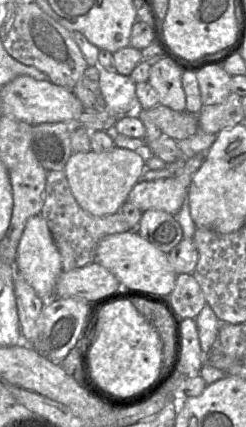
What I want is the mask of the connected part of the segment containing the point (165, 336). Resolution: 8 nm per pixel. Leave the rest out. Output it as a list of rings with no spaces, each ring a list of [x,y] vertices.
[[[134,299],[132,304],[142,313],[157,330],[163,349],[168,352],[168,358],[173,351],[173,321],[168,311],[160,304],[151,303],[143,299]]]

